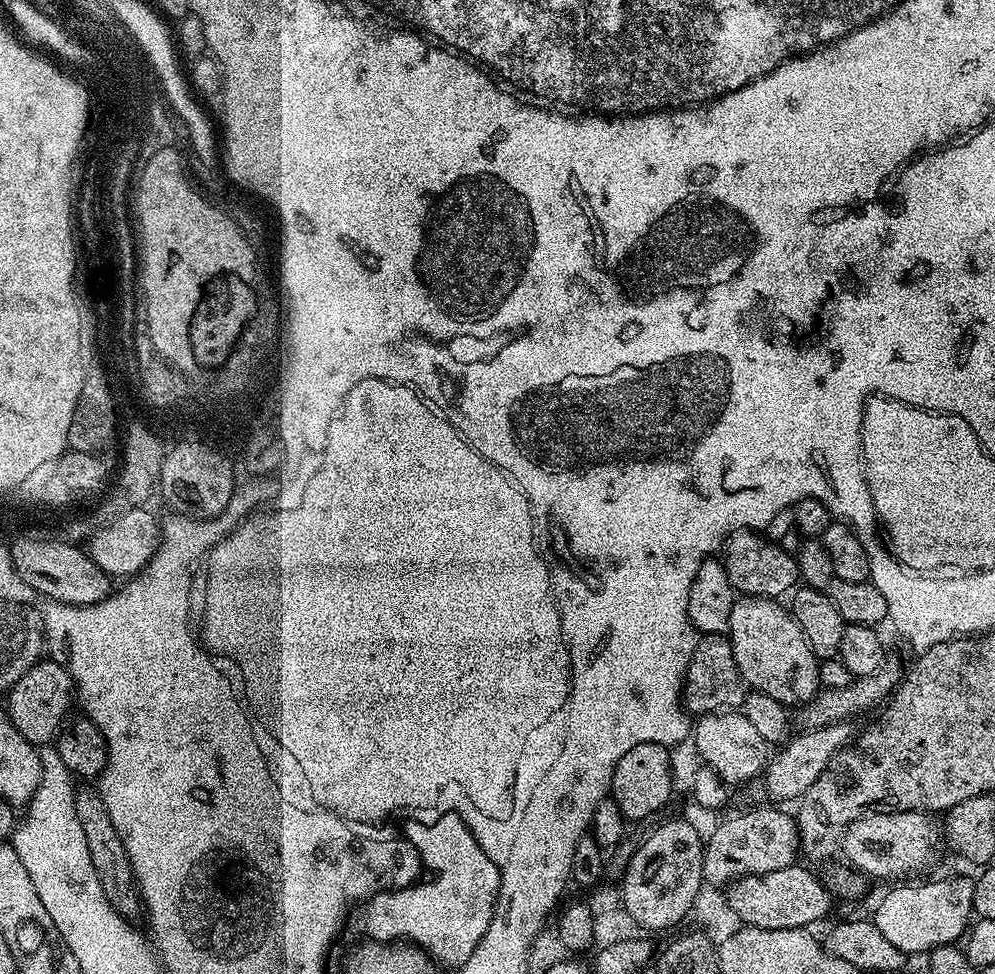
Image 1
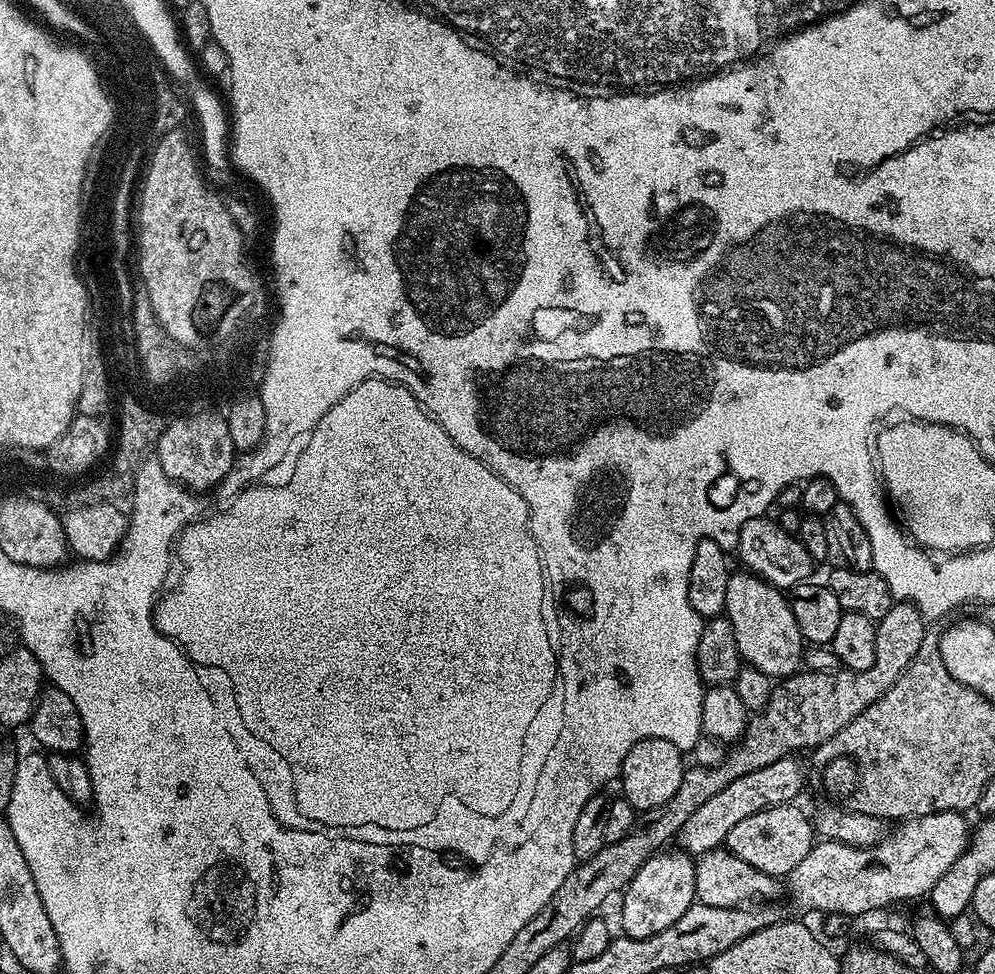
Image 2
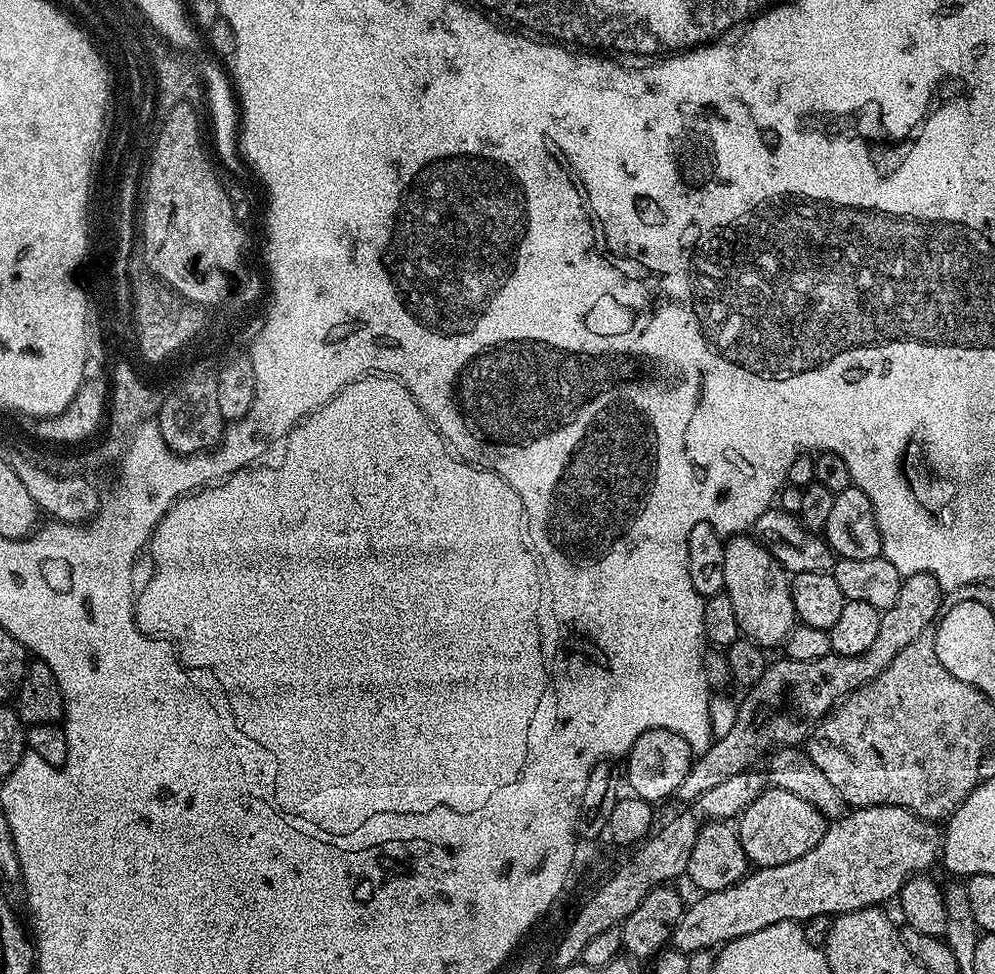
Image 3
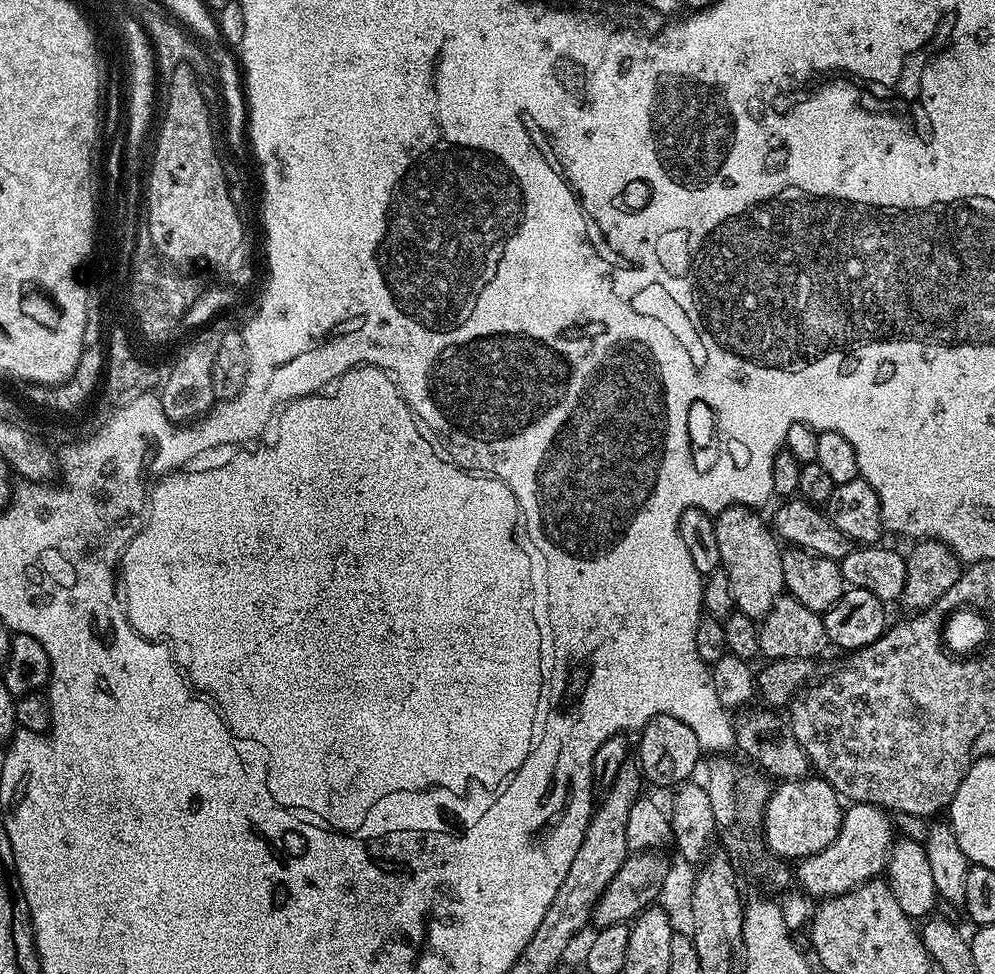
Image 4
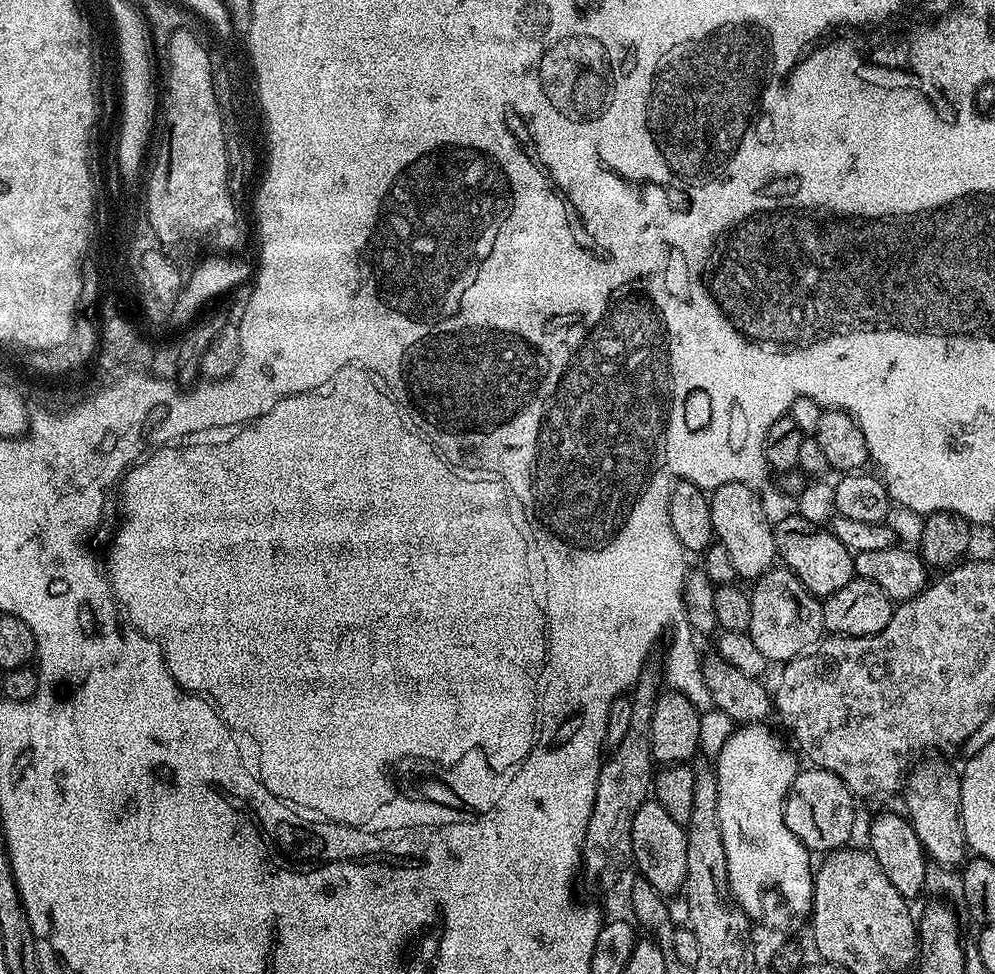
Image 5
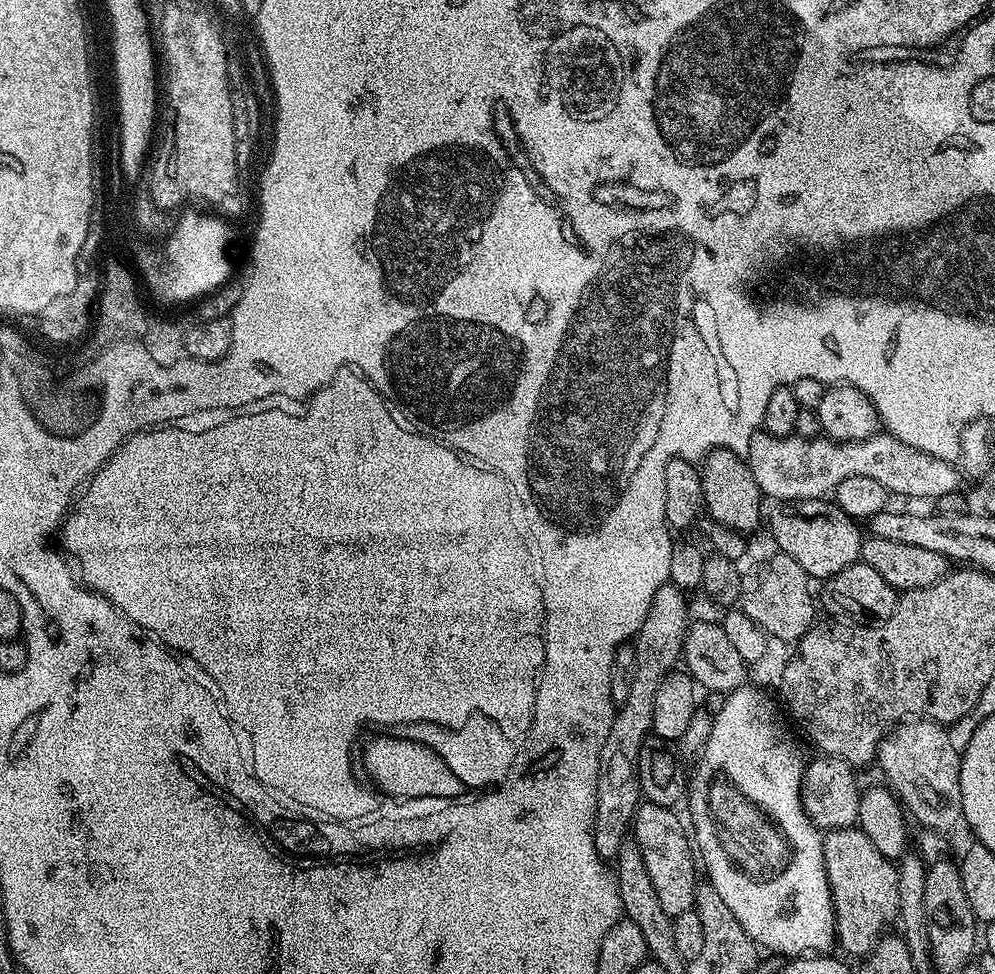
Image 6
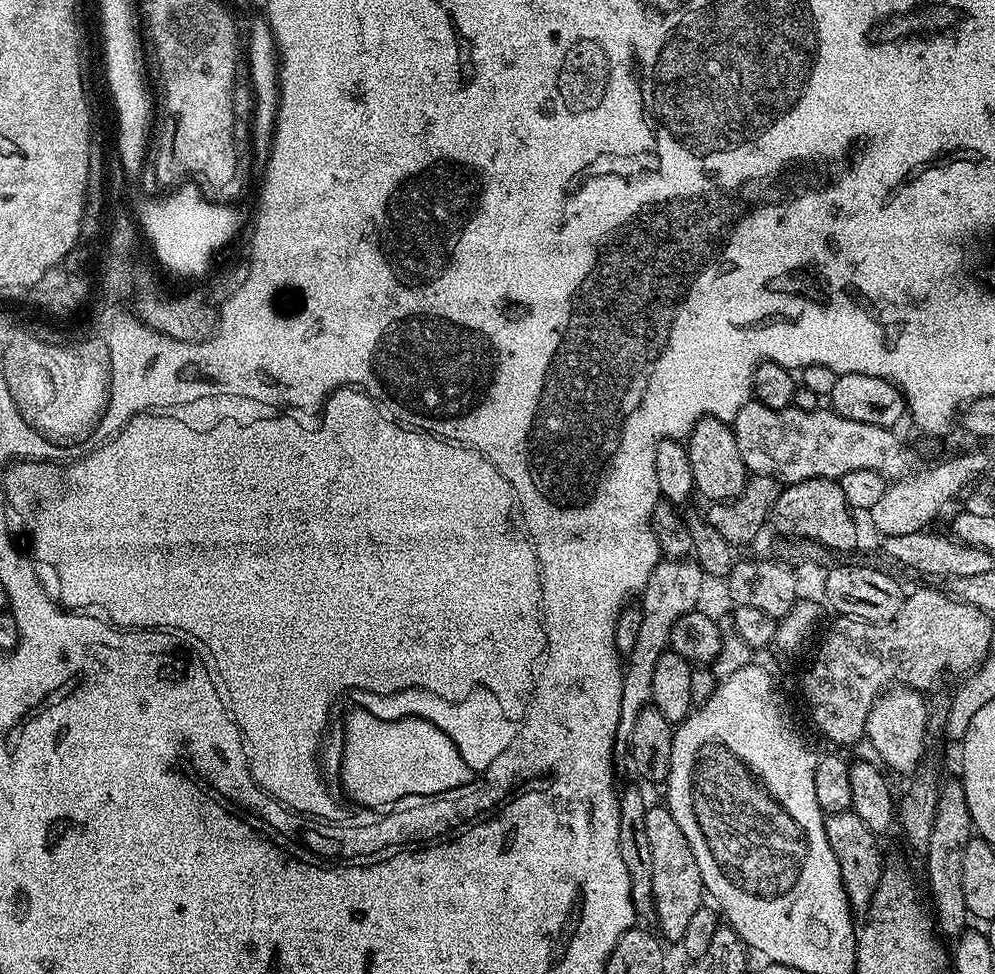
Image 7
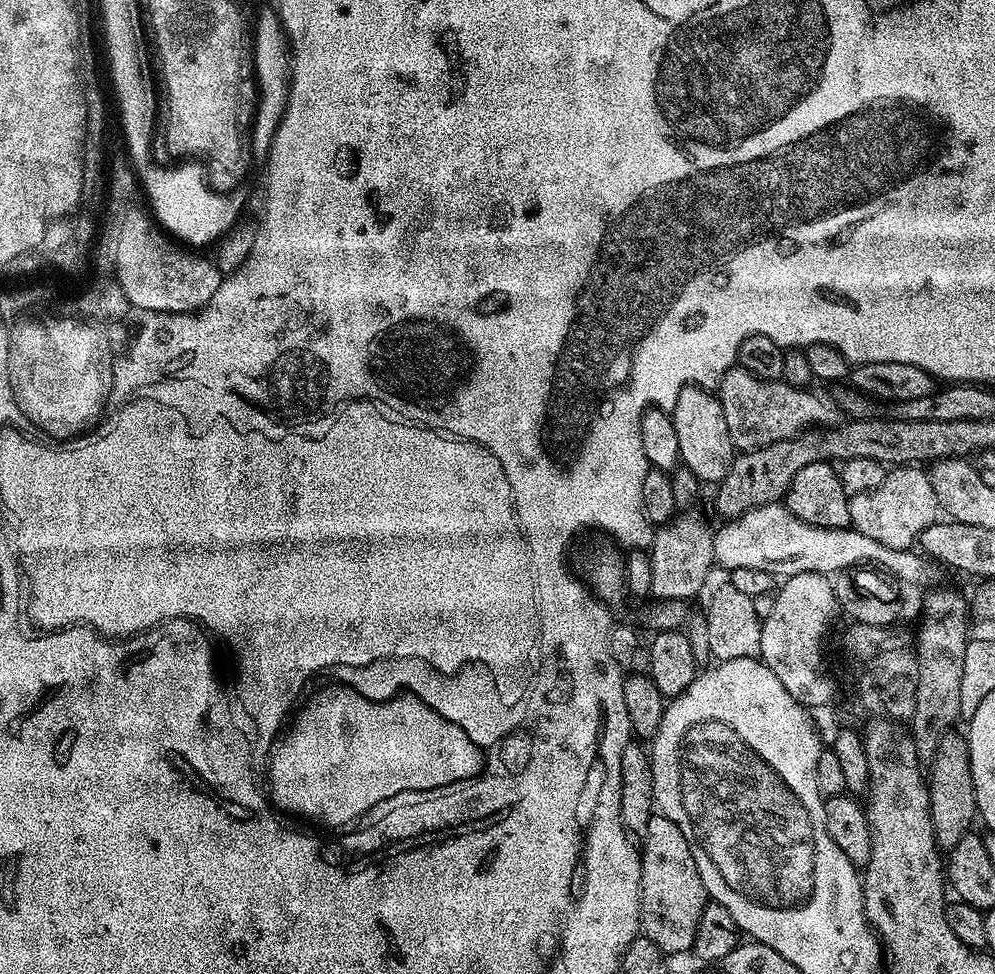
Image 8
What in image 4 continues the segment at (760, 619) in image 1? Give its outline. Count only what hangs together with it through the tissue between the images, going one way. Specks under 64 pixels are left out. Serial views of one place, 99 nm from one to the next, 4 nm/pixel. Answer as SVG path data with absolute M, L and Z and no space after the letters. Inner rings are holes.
M735 504L733 508L720 512L714 520L720 568L730 578L730 594L734 594L735 611L753 618L767 616L785 591L782 544L769 521L765 517L763 520L760 514L755 508Z

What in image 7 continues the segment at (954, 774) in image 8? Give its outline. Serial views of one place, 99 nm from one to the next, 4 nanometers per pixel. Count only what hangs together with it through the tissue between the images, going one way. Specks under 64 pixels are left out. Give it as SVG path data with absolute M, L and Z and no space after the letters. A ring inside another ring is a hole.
M959 779L946 780L939 785L940 797L934 814L934 831L930 834L930 846L928 853L922 857L922 864L928 871L928 892L932 895L930 908L934 913L935 927L945 937L948 935L956 938L970 924L966 897L962 895L962 850L966 850L966 842L974 839L974 829L970 818L970 806L966 806L966 790L963 783Z

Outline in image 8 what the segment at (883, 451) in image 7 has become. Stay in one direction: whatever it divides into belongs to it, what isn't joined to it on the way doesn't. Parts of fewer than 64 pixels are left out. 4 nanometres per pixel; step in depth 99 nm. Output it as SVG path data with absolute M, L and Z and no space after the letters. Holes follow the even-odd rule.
M733 366L718 385L722 414L726 414L726 427L730 429L733 449L753 452L779 440L790 440L805 430L817 426L835 426L841 423L842 413L835 403L815 396L812 390L795 388L780 380L761 380L741 366Z

